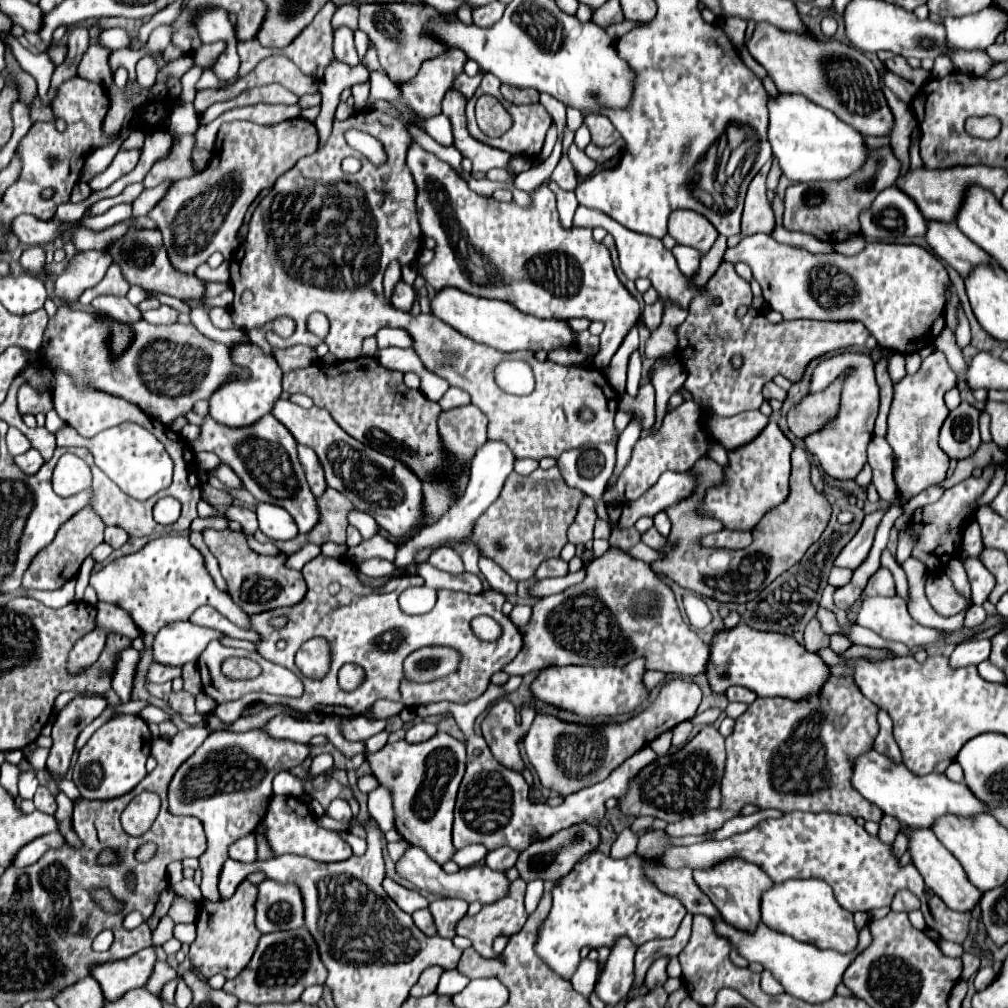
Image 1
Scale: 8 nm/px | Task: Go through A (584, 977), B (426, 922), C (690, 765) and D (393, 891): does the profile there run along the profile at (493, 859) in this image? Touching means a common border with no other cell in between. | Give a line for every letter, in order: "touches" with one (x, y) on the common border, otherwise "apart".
A: apart
B: apart
C: apart
D: apart

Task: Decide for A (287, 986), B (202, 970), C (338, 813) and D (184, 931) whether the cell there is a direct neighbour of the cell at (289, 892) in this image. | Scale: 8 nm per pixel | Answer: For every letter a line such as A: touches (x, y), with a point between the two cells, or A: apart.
A: touches (282, 930)
B: touches (255, 911)
C: apart
D: apart

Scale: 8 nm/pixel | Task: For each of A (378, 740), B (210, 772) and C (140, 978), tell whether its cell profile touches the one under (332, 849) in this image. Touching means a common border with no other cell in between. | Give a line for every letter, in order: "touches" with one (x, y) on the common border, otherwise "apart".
A: apart
B: touches (266, 808)
C: apart

